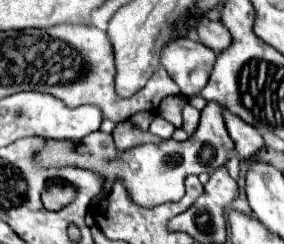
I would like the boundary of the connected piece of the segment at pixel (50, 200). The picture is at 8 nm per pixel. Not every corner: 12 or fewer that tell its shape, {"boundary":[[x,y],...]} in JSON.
{"boundary":[[55,184],[43,192],[47,210],[59,210],[75,198],[71,184]]}

